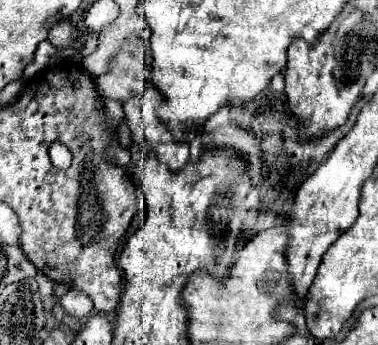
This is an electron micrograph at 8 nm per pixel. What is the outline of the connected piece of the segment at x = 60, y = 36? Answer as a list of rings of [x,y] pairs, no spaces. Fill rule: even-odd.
[[[68,19],[58,21],[50,33],[48,33],[48,41],[56,41],[56,45],[68,45],[68,41],[72,41],[72,37],[78,37],[78,29],[70,25]]]

